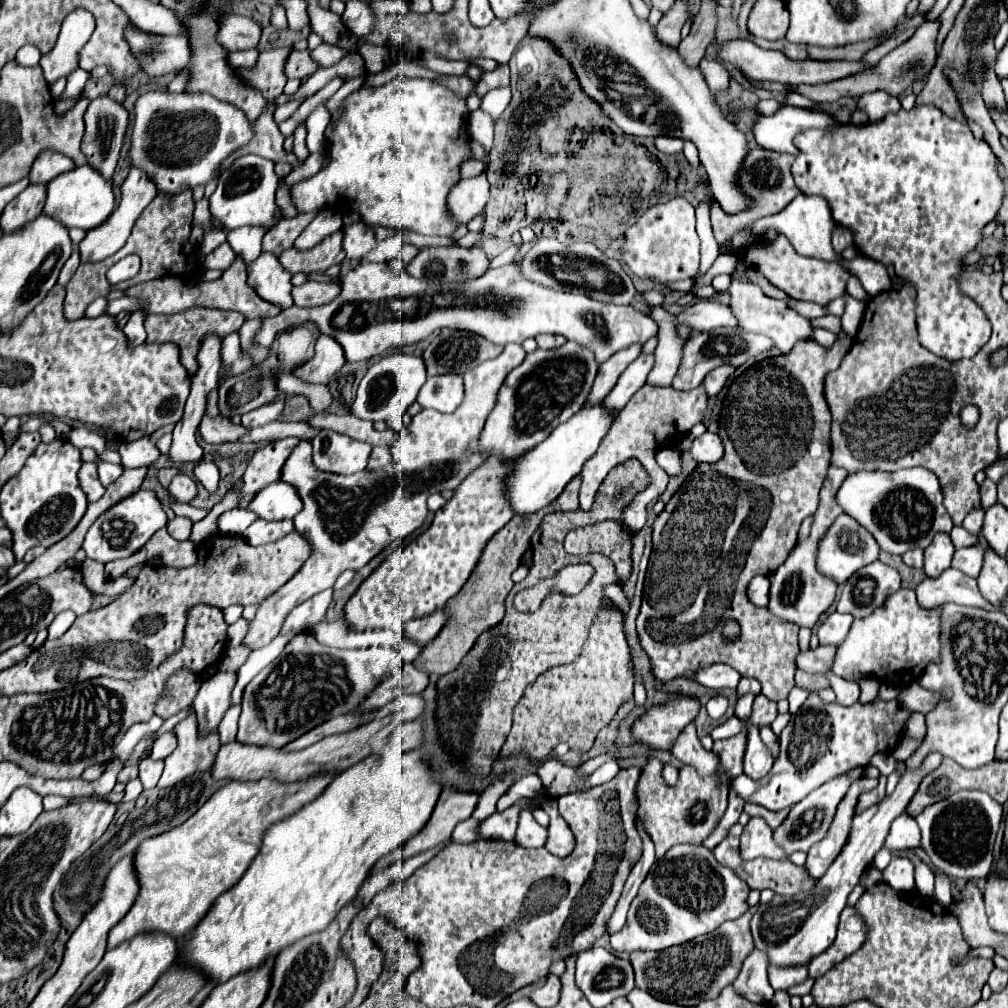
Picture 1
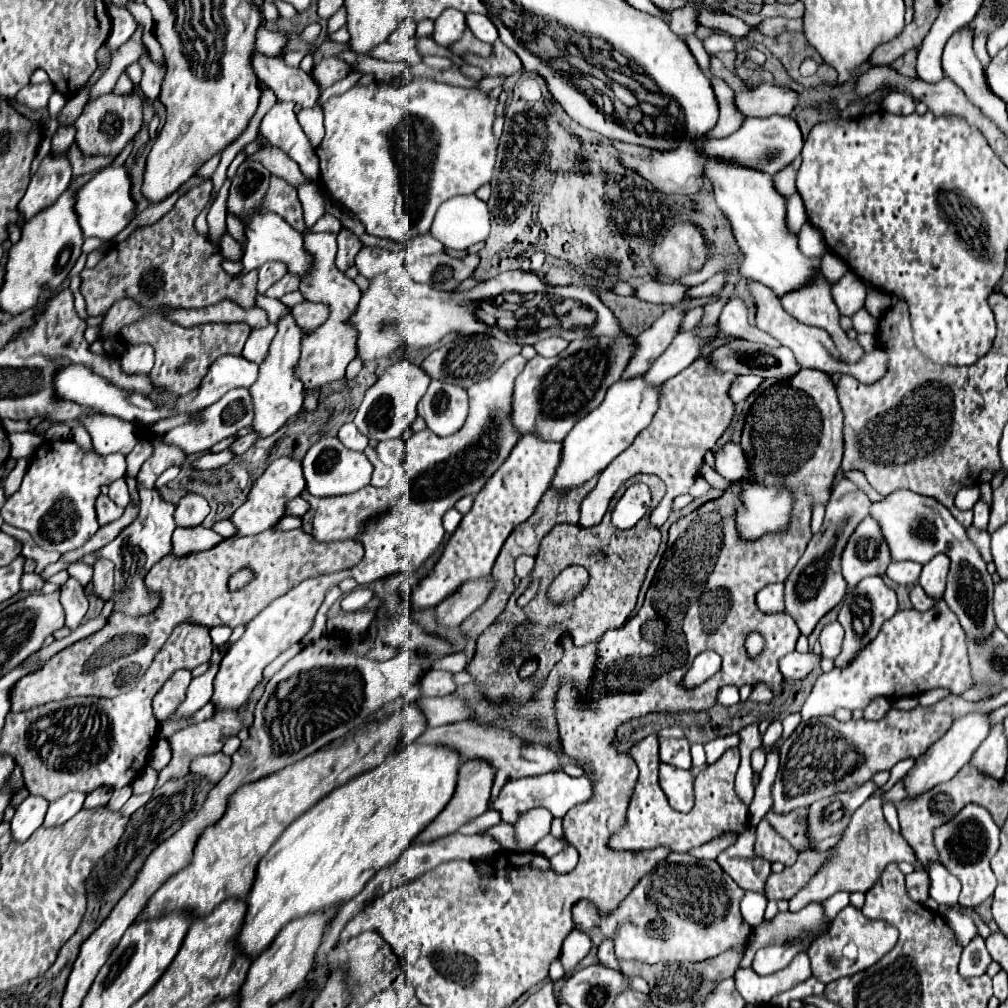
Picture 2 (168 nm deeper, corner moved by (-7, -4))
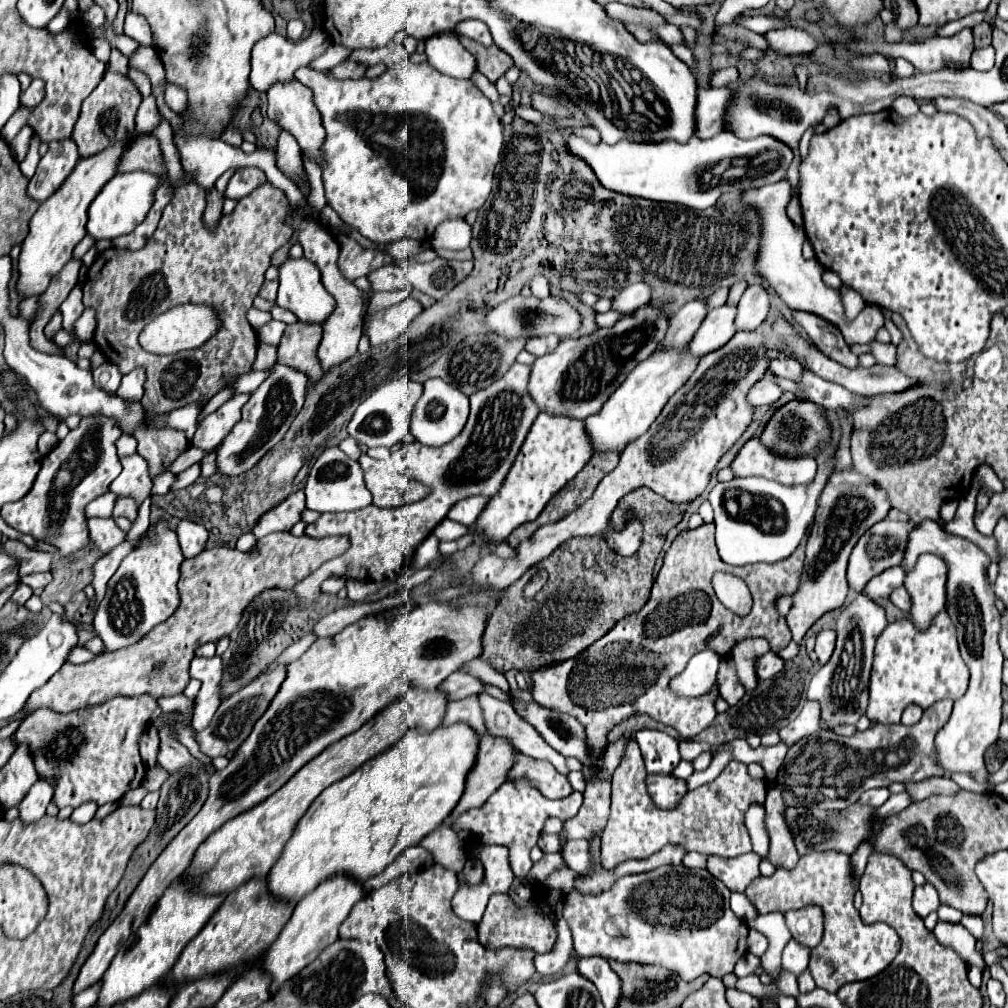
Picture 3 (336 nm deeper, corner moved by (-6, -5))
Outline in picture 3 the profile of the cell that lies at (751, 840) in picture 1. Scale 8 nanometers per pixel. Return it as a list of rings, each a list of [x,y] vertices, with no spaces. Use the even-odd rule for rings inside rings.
[[[771,787],[767,791],[767,801],[765,801],[765,829],[769,833],[767,859],[775,867],[793,869],[799,861],[799,855],[793,843],[793,835],[785,825],[783,811],[785,811],[785,805],[781,801],[781,791],[777,787]]]

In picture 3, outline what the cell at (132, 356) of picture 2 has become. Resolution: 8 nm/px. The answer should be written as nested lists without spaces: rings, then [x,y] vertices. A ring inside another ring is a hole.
[[[135,367],[133,371],[123,375],[117,393],[121,393],[121,397],[131,399],[131,401],[141,399],[143,397],[143,383],[145,383],[145,369],[143,367]]]

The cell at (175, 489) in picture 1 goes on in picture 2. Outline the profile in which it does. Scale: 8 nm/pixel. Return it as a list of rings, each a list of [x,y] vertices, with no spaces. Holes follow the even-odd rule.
[[[186,494],[180,504],[176,506],[174,518],[176,518],[176,526],[180,528],[196,528],[204,522],[204,518],[208,516],[210,506],[206,504],[206,500],[198,494]]]

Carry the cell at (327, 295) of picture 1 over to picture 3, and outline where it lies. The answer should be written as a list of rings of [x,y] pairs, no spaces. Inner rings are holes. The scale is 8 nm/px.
[[[291,323],[279,343],[277,361],[289,367],[295,367],[307,373],[309,385],[320,381],[324,375],[319,359],[317,359],[317,345],[321,341],[323,327],[319,323]]]

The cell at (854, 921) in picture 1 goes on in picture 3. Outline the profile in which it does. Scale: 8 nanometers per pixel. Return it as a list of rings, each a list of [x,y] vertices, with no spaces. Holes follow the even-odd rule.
[[[809,853],[803,855],[795,869],[787,871],[777,867],[771,877],[757,877],[745,895],[755,903],[757,911],[785,913],[805,905],[821,905],[825,915],[825,933],[817,947],[811,949],[809,971],[817,987],[835,993],[841,985],[851,981],[863,981],[881,973],[889,961],[899,953],[899,935],[887,923],[863,923],[859,911],[853,907],[855,889],[849,885],[849,859],[845,853]]]

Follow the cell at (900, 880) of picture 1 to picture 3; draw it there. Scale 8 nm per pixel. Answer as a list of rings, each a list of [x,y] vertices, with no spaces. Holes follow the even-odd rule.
[[[929,883],[925,885],[917,885],[913,891],[913,909],[919,917],[925,917],[927,913],[935,911],[939,905],[939,895],[937,889]]]

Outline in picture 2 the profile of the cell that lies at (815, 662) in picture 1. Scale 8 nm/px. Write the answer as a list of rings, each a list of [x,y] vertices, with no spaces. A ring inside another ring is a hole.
[[[790,652],[780,660],[780,672],[784,678],[806,678],[814,666],[818,666],[820,656]]]

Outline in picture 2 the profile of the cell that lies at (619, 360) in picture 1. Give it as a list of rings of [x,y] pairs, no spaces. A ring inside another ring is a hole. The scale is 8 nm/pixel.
[[[670,308],[648,330],[638,334],[636,354],[626,366],[622,378],[634,378],[646,374],[650,370],[650,364],[672,344],[674,336],[680,332],[682,320],[684,320],[684,310]]]

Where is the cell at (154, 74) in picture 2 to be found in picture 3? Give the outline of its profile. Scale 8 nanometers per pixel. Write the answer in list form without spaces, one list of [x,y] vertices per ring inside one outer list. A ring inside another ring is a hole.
[[[153,95],[143,99],[143,103],[137,111],[135,123],[137,123],[137,127],[135,127],[133,135],[129,135],[125,141],[119,141],[117,145],[113,145],[113,147],[109,147],[109,149],[105,149],[93,157],[81,159],[77,163],[77,167],[73,169],[73,173],[65,179],[65,185],[61,185],[61,189],[57,189],[57,193],[53,193],[53,197],[49,197],[49,201],[43,201],[39,205],[35,217],[29,223],[29,235],[21,243],[21,253],[19,253],[19,277],[17,277],[15,287],[17,287],[17,293],[21,297],[41,295],[49,287],[51,277],[57,275],[67,265],[67,261],[71,259],[75,245],[85,237],[87,207],[95,199],[95,195],[101,191],[101,187],[115,175],[115,167],[117,167],[117,161],[119,161],[125,145],[135,135],[151,133],[153,127],[159,123]]]

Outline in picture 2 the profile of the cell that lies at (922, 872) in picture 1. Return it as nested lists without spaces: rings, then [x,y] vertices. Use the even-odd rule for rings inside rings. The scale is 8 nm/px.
[[[874,794],[874,796],[870,796],[870,800],[866,800],[854,812],[848,828],[844,830],[842,840],[836,846],[836,856],[830,860],[830,864],[826,864],[810,880],[810,884],[806,888],[802,888],[790,900],[790,912],[798,912],[810,902],[824,902],[826,898],[830,898],[832,894],[836,894],[840,890],[868,892],[870,886],[874,886],[874,882],[880,878],[880,874],[886,868],[886,864],[898,862],[898,860],[912,862],[916,866],[916,870],[922,870],[922,866],[918,864],[918,860],[914,856],[914,850],[908,846],[908,842],[886,824],[884,814],[882,814],[882,800],[880,800],[878,794]]]

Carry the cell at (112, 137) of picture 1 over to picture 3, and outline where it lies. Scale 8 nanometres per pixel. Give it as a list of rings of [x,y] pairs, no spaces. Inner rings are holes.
[[[107,71],[103,75],[101,83],[83,101],[81,115],[79,115],[79,119],[77,119],[75,127],[73,127],[71,139],[75,139],[75,143],[79,147],[79,155],[81,157],[97,155],[97,153],[105,151],[107,147],[115,145],[117,141],[125,139],[129,133],[133,133],[133,129],[135,129],[135,113],[139,109],[139,103],[141,103],[141,93],[133,85],[133,81],[129,81],[127,77],[123,77],[119,73]]]

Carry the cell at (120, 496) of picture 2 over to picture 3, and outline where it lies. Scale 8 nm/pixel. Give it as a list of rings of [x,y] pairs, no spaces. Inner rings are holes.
[[[119,497],[117,501],[115,501],[115,509],[113,509],[113,517],[129,517],[131,521],[135,521],[135,517],[137,517],[137,505],[135,505],[135,501],[133,499],[129,499],[129,497]]]

